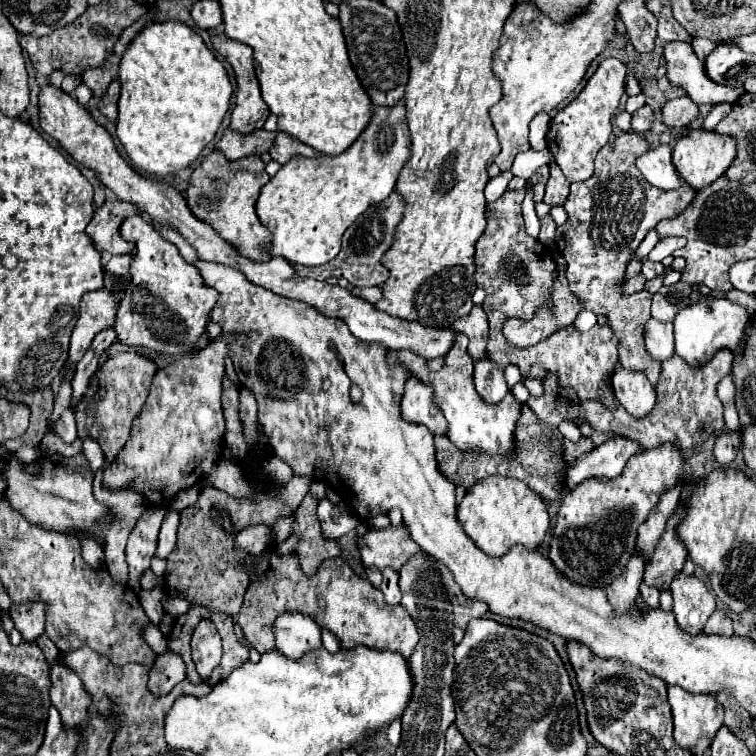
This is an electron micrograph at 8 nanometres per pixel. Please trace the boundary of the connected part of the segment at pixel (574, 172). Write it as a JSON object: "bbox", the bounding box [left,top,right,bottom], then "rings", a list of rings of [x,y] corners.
{"bbox":[547,59,625,183],"rings":[[[603,59],[595,73],[585,83],[583,91],[569,105],[559,109],[555,117],[551,117],[547,131],[547,147],[553,153],[563,175],[571,183],[587,181],[593,173],[595,155],[605,147],[611,135],[611,119],[617,113],[621,95],[625,93],[623,77],[625,65],[619,59]]]}

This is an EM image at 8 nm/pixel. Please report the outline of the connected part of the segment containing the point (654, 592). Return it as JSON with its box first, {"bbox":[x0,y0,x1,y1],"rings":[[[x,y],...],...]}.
{"bbox":[639,583,659,607],"rings":[[[641,583],[639,585],[639,597],[649,607],[657,607],[659,605],[659,589],[655,589],[655,587],[647,587],[645,583]]]}

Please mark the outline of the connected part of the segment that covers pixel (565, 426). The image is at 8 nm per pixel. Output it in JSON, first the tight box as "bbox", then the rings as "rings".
{"bbox":[557,421,581,441],"rings":[[[563,421],[563,423],[559,423],[557,429],[559,429],[559,433],[561,433],[565,439],[569,439],[569,441],[579,441],[579,439],[581,439],[581,433],[579,433],[577,425],[571,423],[571,421]]]}

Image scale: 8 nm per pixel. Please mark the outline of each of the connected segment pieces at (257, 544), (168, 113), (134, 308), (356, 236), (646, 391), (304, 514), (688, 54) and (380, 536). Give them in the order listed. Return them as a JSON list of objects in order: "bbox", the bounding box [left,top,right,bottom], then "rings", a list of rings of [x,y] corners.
[{"bbox":[235,525,271,563],"rings":[[[253,525],[243,529],[237,537],[235,537],[235,545],[239,549],[245,549],[247,553],[251,553],[255,557],[255,563],[259,563],[259,557],[263,555],[263,551],[269,547],[271,541],[267,541],[267,527],[265,525]]]},{"bbox":[117,21,233,175],"rings":[[[155,21],[145,25],[127,45],[119,63],[121,97],[117,103],[117,137],[135,167],[151,175],[171,175],[191,165],[215,137],[233,95],[225,67],[205,47],[203,39],[183,21]]]},{"bbox":[117,215,219,357],"rings":[[[141,215],[127,219],[121,225],[121,235],[127,241],[137,243],[137,253],[129,271],[131,285],[125,289],[117,309],[117,341],[123,345],[145,347],[167,357],[191,353],[205,333],[209,311],[215,307],[219,293],[203,287],[199,271],[185,263],[177,247],[165,241]]]},{"bbox":[291,191,403,287],"rings":[[[393,191],[385,201],[371,205],[365,213],[361,213],[353,221],[353,225],[343,235],[343,245],[335,259],[331,259],[321,267],[305,267],[305,265],[291,265],[291,267],[295,269],[297,275],[317,281],[327,281],[335,277],[345,279],[351,287],[373,287],[373,285],[379,287],[389,279],[389,271],[381,265],[381,257],[393,243],[395,227],[399,225],[401,215],[403,215],[403,197],[397,191]]]},{"bbox":[611,367,655,419],"rings":[[[617,367],[611,377],[611,385],[619,405],[635,419],[645,417],[655,407],[655,387],[643,373]]]},{"bbox":[291,493,339,575],"rings":[[[307,493],[299,509],[295,511],[295,525],[291,529],[291,535],[299,537],[297,547],[293,553],[299,557],[299,565],[303,573],[311,575],[325,559],[339,555],[339,545],[335,541],[325,541],[321,537],[321,527],[317,519],[317,499]]]},{"bbox":[663,41,745,105],"rings":[[[671,41],[665,45],[663,55],[669,81],[675,87],[683,87],[695,105],[735,103],[745,93],[743,87],[723,87],[713,83],[705,73],[703,61],[697,59],[689,43]]]},{"bbox":[357,525,423,571],"rings":[[[403,525],[387,529],[369,529],[363,537],[357,539],[359,557],[363,567],[393,567],[395,571],[401,569],[403,561],[415,553],[423,553],[415,541],[411,541],[407,529]]]}]

